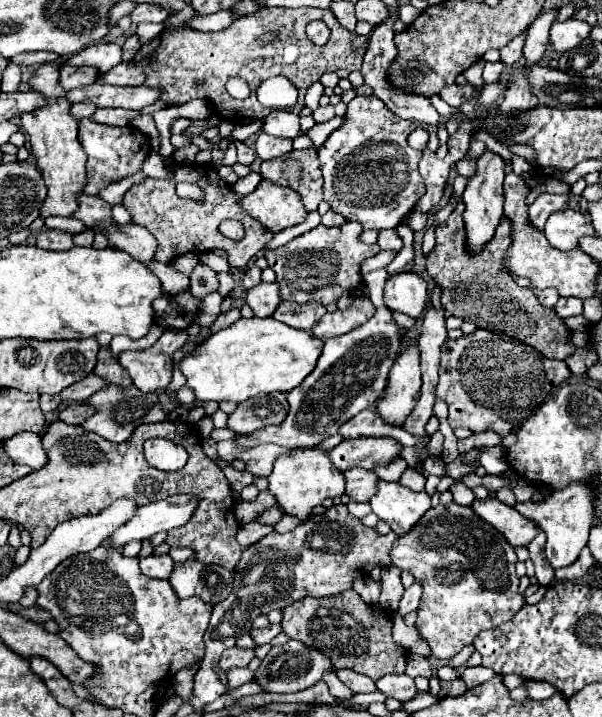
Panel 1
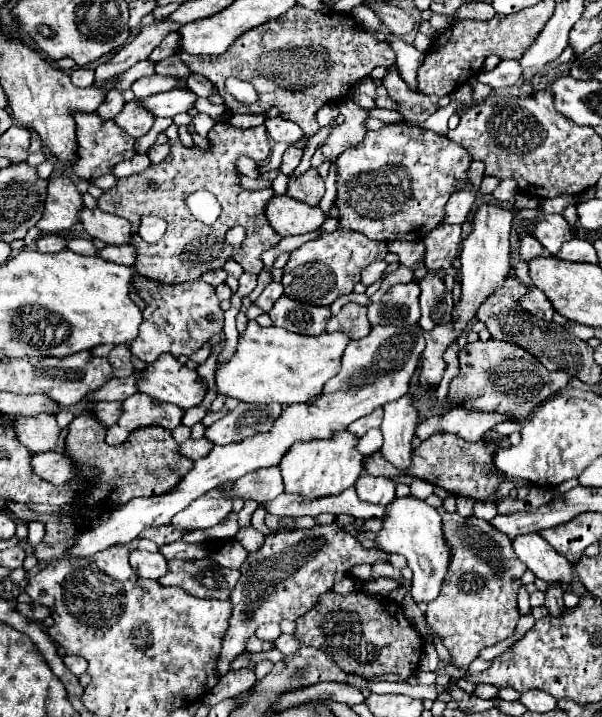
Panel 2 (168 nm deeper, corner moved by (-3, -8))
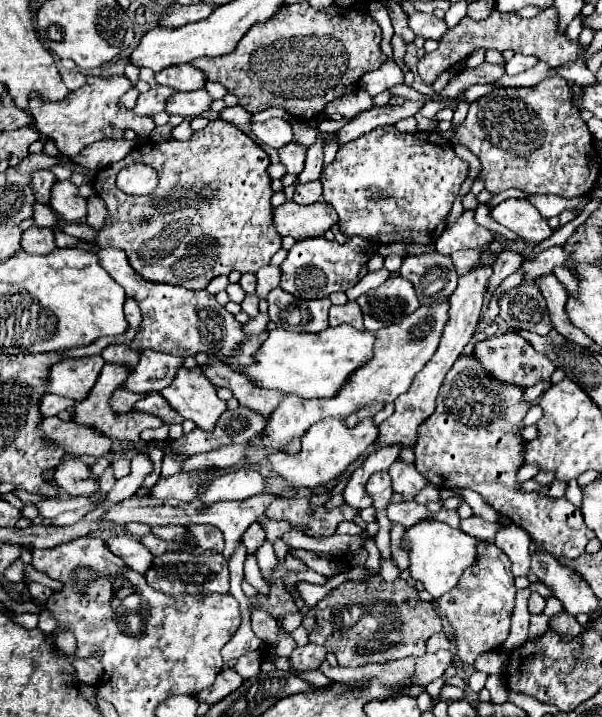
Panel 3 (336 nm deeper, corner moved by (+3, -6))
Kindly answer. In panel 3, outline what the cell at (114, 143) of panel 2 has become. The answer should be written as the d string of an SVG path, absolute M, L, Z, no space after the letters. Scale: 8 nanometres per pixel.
M90 75L84 87L68 93L68 97L62 101L44 101L38 93L30 95L30 115L36 121L36 129L50 137L58 151L68 157L76 157L86 145L94 141L122 139L124 129L141 131L141 139L147 139L156 126L152 118L136 115L134 111L120 105L122 93L126 93L130 87L132 85L124 75L110 79Z

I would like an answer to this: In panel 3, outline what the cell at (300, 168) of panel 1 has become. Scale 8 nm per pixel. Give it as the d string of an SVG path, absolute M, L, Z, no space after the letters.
M320 181L296 185L296 191L294 191L294 201L296 203L300 203L300 205L312 205L312 203L320 201L320 197L322 197L322 185L320 185Z

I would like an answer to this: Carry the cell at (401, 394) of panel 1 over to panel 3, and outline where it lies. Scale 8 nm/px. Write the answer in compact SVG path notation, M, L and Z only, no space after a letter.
M394 461L392 463L390 475L392 475L394 491L400 493L404 501L412 501L426 487L426 483L428 483L426 477L416 471L414 465L402 463L402 461Z

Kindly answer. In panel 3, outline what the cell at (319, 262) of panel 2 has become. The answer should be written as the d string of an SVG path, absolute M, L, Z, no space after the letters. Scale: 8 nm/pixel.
M312 237L304 241L296 241L288 251L282 267L282 283L280 287L302 299L324 299L334 291L346 291L358 283L358 273L366 263L366 249L376 247L362 237L350 237L348 243L340 245L338 241L328 241L324 237Z

